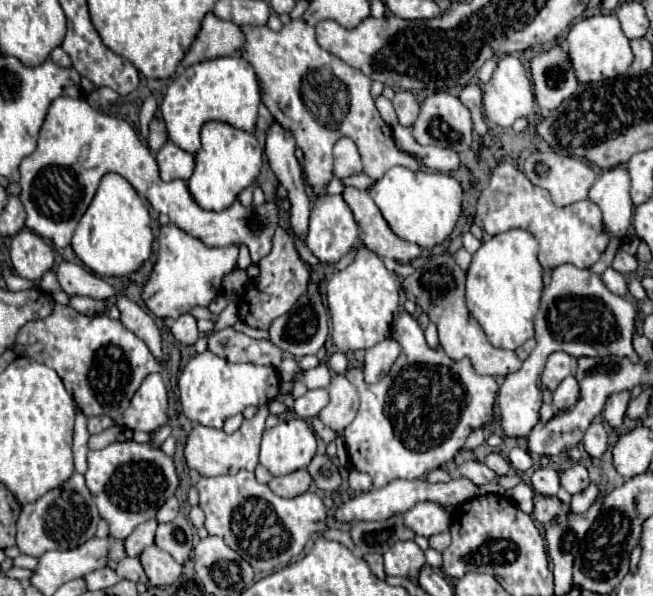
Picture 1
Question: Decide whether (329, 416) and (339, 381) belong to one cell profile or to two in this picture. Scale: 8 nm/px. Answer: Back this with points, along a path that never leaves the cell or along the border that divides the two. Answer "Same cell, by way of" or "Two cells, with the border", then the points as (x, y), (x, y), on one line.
Same cell, by way of (341, 409)

